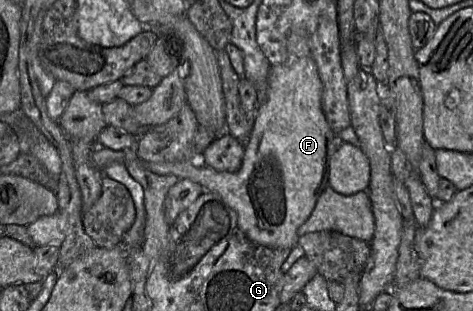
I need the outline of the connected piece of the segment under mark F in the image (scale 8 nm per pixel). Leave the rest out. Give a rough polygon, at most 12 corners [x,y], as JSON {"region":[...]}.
{"region":[[306,33],[271,65],[235,172],[143,166],[219,194],[254,243],[297,245],[343,142]]}

